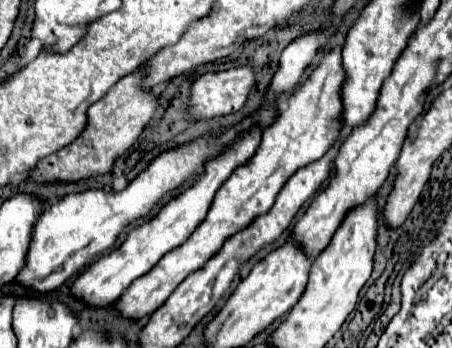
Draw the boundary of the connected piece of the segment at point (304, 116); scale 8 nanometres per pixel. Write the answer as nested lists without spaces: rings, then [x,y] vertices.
[[[341,46],[333,48],[325,58],[319,62],[319,66],[309,74],[307,80],[303,80],[295,92],[289,96],[287,110],[277,116],[277,120],[263,130],[263,140],[255,156],[249,160],[249,164],[239,166],[217,190],[215,200],[205,216],[205,220],[195,228],[195,232],[177,246],[175,250],[167,252],[157,266],[151,268],[149,274],[137,278],[117,300],[115,310],[127,318],[127,320],[139,320],[143,316],[149,316],[155,312],[167,296],[195,270],[203,268],[205,262],[209,262],[221,246],[243,228],[249,226],[249,222],[263,212],[269,212],[273,206],[273,200],[277,198],[277,192],[281,192],[281,184],[297,172],[297,168],[303,168],[305,164],[311,164],[313,160],[319,160],[325,156],[325,152],[333,146],[333,140],[337,140],[337,132],[341,132],[341,84],[345,80],[345,70],[341,68]]]

